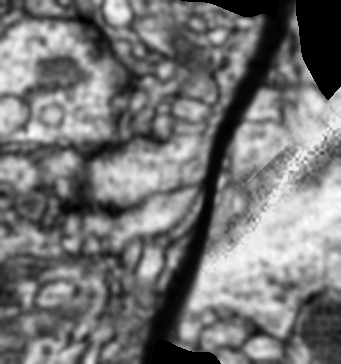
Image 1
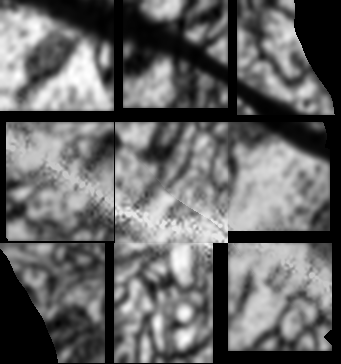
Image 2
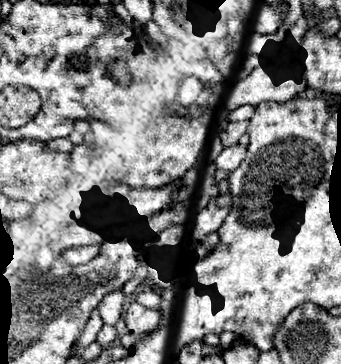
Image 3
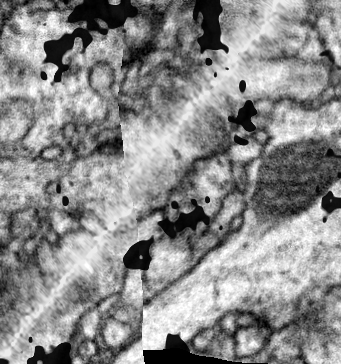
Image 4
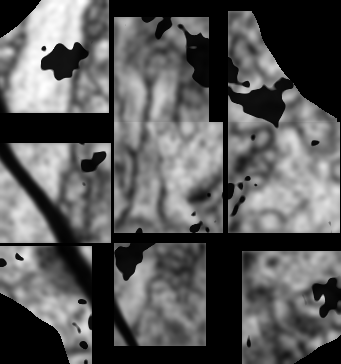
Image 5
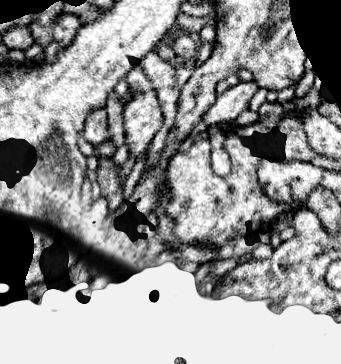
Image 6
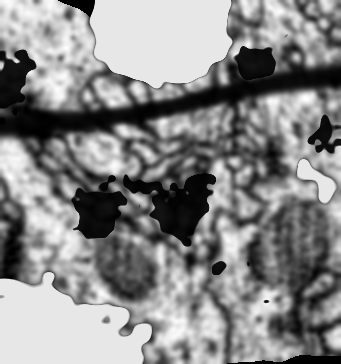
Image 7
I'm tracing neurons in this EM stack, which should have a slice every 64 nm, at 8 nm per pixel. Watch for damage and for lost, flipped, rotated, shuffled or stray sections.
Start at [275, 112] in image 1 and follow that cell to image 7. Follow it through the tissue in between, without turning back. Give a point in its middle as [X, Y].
[219, 188]

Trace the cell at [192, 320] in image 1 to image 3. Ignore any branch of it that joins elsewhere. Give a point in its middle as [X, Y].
[191, 357]

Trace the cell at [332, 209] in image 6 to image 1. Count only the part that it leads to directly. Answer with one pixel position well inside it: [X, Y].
[4, 116]

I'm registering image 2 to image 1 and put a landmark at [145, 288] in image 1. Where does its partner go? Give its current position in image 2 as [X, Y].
[182, 269]

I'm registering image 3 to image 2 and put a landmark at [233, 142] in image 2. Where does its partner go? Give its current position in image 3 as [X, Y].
[239, 207]

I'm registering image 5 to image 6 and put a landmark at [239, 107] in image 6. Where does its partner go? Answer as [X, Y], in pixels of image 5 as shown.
[174, 86]

